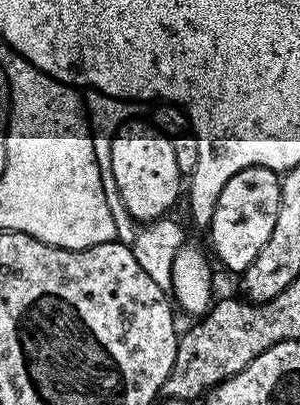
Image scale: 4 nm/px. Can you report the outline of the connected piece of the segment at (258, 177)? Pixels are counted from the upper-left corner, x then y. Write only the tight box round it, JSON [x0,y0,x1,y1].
[208,168,281,274]

